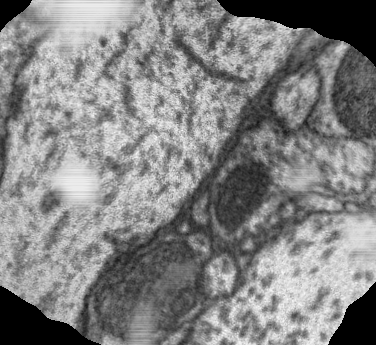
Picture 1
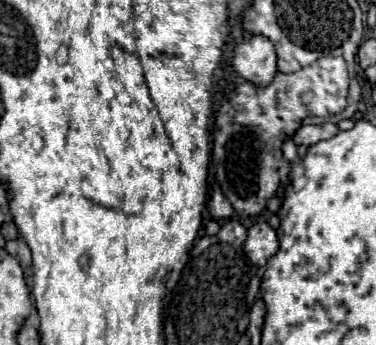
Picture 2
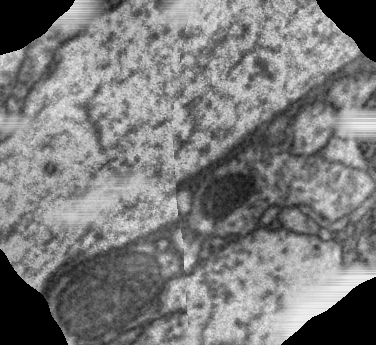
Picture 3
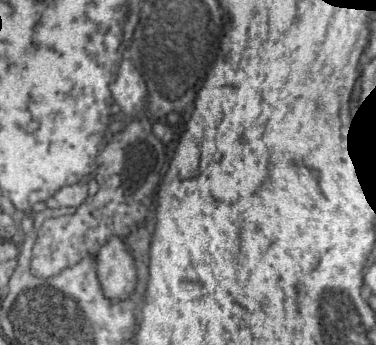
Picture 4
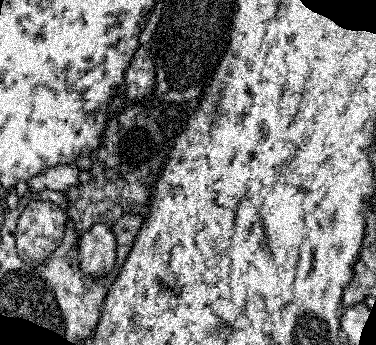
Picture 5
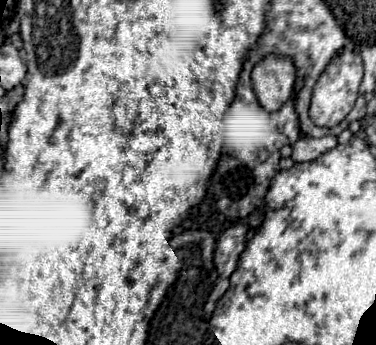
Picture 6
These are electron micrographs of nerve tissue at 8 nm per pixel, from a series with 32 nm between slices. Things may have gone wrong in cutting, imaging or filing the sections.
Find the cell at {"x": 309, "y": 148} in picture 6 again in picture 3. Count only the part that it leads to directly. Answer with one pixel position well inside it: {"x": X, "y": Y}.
{"x": 292, "y": 220}

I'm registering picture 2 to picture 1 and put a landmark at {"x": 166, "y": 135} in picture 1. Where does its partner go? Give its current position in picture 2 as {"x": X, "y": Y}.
{"x": 150, "y": 159}

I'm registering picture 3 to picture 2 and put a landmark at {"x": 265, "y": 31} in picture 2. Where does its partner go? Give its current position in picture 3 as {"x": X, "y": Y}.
{"x": 345, "y": 107}

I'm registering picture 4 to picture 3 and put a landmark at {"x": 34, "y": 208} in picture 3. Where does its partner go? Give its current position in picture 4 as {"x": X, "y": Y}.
{"x": 290, "y": 61}

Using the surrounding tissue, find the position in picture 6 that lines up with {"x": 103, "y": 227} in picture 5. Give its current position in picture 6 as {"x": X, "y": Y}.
{"x": 269, "y": 105}

